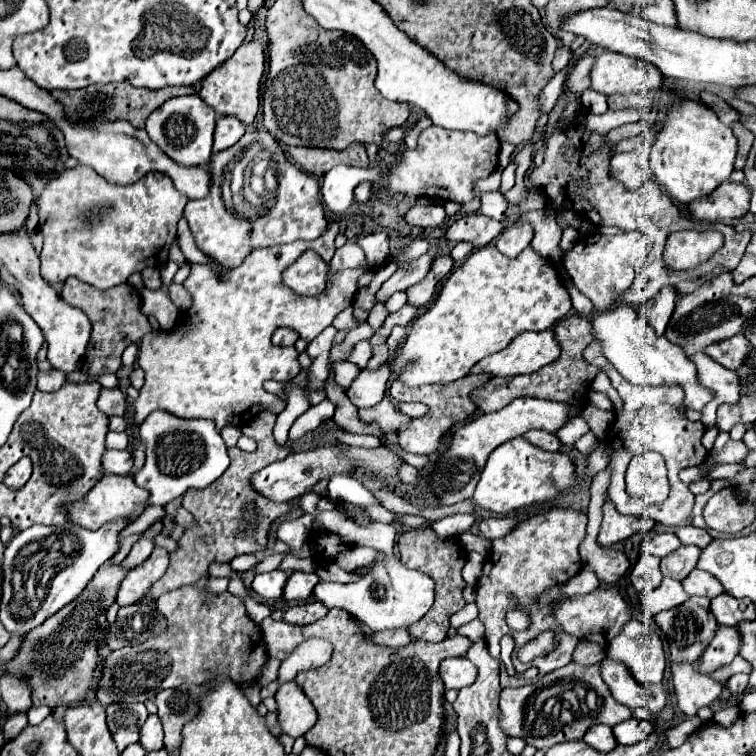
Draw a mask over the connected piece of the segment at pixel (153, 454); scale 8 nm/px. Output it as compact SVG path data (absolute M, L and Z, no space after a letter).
M152 412L140 426L140 438L146 444L146 464L134 482L148 490L148 506L166 506L190 488L206 488L230 464L226 444L212 420L182 420L168 412Z

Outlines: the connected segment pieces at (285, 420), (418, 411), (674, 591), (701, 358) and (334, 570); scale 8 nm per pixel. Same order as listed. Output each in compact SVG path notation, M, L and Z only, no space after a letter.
M288 388L288 404L286 408L280 412L278 420L276 420L276 426L274 426L274 438L284 444L288 440L288 430L292 426L292 422L304 414L308 410L308 398L306 398L306 392L302 388Z
M400 402L398 410L404 412L408 418L420 418L420 416L424 416L428 412L428 406L418 404L418 402Z
M664 578L656 590L640 594L640 606L650 618L654 618L658 612L670 610L686 600L688 600L688 594L682 590L682 584L672 578Z
M696 352L690 360L696 364L696 372L698 372L700 384L704 384L704 388L708 388L714 394L712 402L708 402L702 408L702 422L704 426L714 426L716 408L720 404L724 404L724 402L738 402L738 398L740 398L738 376L736 376L734 370L722 368L720 364L710 360L704 352Z
M335 563L319 567L316 570L316 574L323 582L337 582L337 583L356 582L356 578L362 577L360 574L354 572L347 573Z

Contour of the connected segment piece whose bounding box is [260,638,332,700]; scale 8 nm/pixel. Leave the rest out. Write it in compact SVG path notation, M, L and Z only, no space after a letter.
M310 638L306 642L302 642L300 646L294 648L294 652L282 662L278 678L266 686L260 688L260 698L266 700L268 696L274 696L280 682L288 682L292 678L296 678L298 672L304 670L314 670L320 668L324 664L328 664L332 658L332 644L328 640L322 638Z

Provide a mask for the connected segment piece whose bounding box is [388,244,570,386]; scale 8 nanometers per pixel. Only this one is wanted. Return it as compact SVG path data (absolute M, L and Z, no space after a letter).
M494 244L478 248L462 262L460 268L454 268L454 272L442 284L432 306L412 320L410 332L398 346L398 352L388 360L390 372L396 374L390 376L390 382L398 378L408 386L450 384L458 378L464 378L468 374L468 368L472 368L478 360L504 350L520 332L548 330L558 318L564 318L568 310L570 296L560 280L560 274L546 258L542 258L530 246L516 258L506 258L498 252Z

